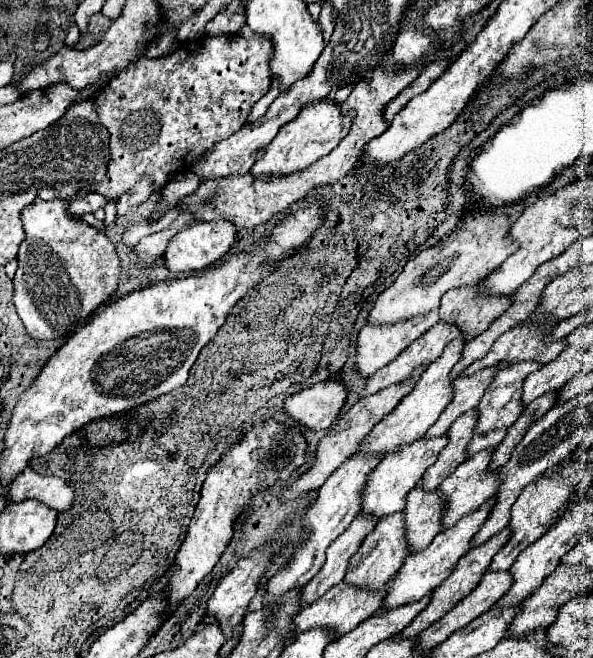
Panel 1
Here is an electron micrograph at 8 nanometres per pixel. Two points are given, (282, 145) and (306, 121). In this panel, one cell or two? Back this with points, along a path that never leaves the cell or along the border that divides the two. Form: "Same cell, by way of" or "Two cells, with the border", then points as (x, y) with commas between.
Same cell, by way of (294, 132)

